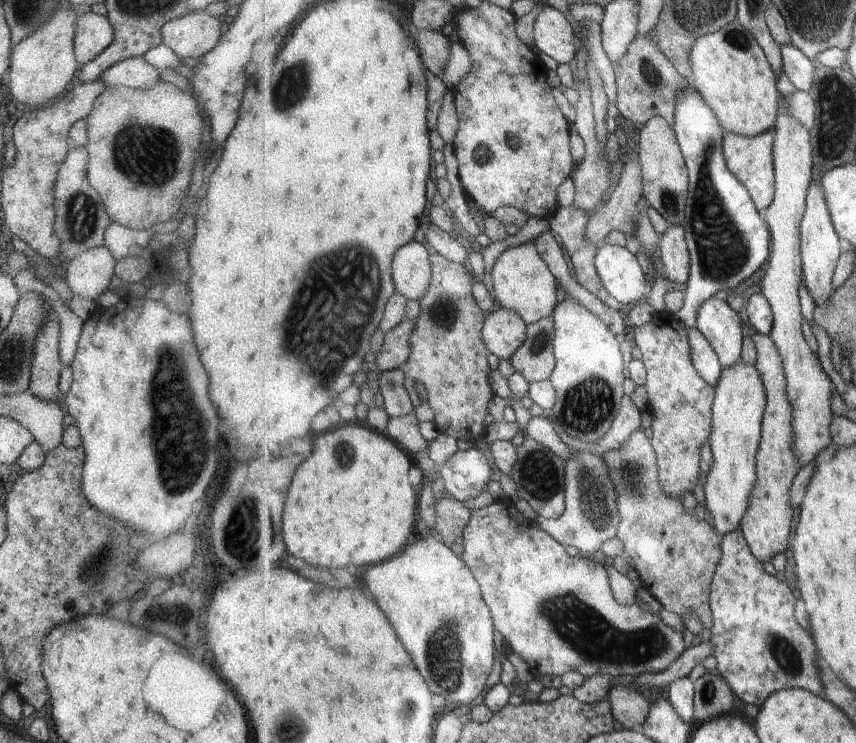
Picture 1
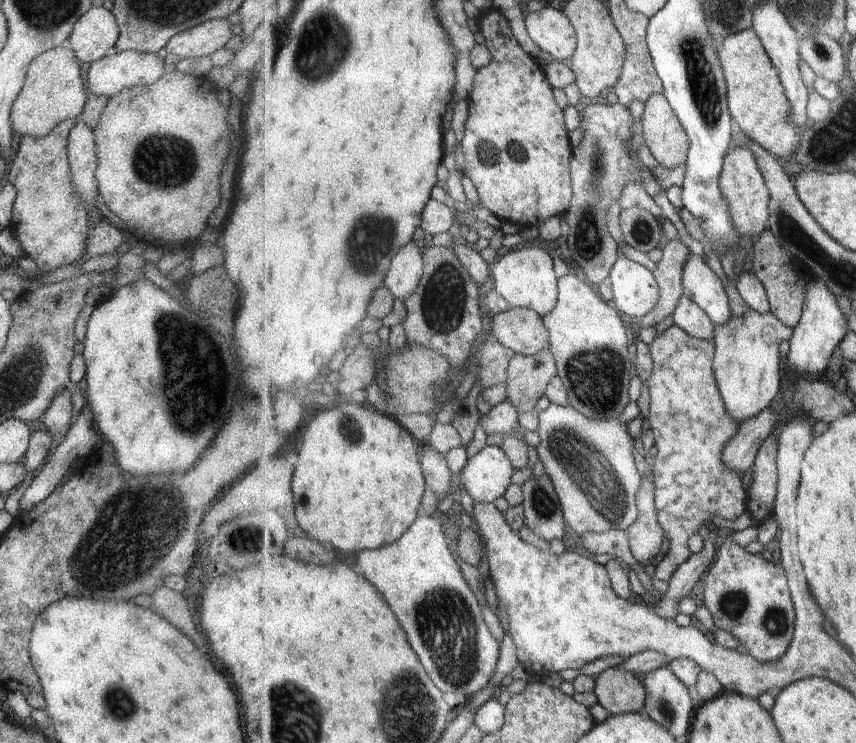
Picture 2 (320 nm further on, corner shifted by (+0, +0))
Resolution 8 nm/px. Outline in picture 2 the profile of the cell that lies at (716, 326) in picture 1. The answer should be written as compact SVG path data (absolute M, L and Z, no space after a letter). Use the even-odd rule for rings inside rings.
M690 254L684 266L684 295L696 302L717 325L726 325L733 316L734 303L729 300L723 282L705 264L705 259Z

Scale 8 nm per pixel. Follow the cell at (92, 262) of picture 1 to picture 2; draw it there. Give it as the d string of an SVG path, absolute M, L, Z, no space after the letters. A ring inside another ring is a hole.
M103 217L89 229L89 237L83 252L83 258L93 258L99 254L114 254L119 243L122 242L123 233L117 230Z

